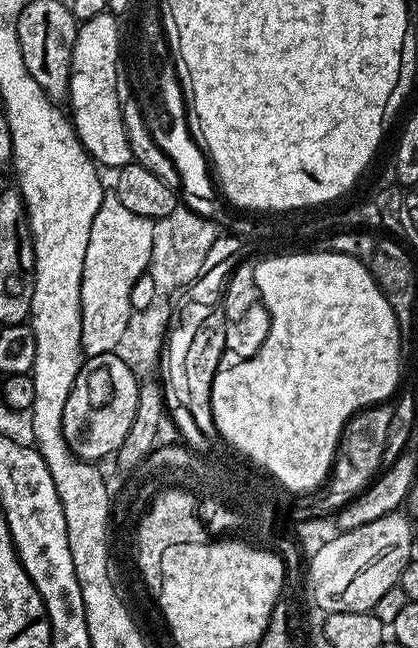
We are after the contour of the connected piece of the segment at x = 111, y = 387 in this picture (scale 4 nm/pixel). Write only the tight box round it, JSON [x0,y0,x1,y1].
[62,352,140,462]

